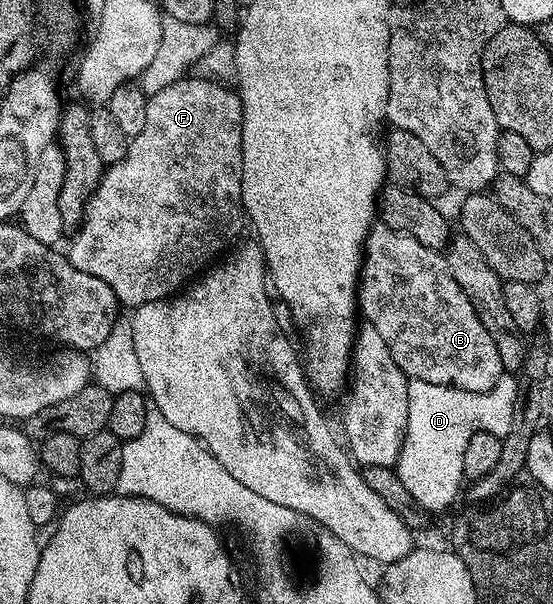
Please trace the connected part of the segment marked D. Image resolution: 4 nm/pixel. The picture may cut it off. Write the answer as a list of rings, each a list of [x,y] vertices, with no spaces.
[[[506,372],[492,389],[484,392],[468,392],[455,386],[428,384],[424,380],[408,381],[408,428],[404,436],[404,444],[400,448],[400,456],[396,469],[400,484],[416,500],[416,504],[427,512],[444,510],[452,502],[460,498],[464,486],[462,469],[464,468],[464,448],[476,432],[488,432],[498,438],[503,438],[512,425],[512,412],[516,408],[518,395],[518,378],[513,373]]]

